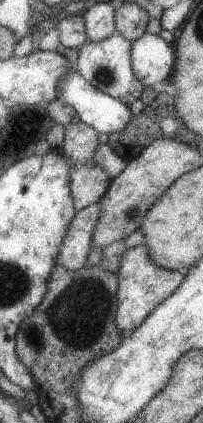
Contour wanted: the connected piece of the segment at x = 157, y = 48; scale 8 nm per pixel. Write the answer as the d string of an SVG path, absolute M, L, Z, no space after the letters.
M149 33L141 35L133 44L134 72L143 86L167 87L167 78L173 74L171 70L176 62L173 48L163 38Z

